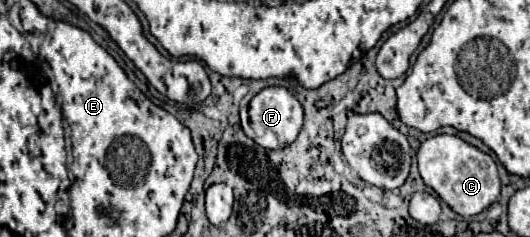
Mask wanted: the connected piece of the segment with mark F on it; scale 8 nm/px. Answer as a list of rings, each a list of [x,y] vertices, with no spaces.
[[[283,86],[263,88],[249,102],[249,118],[243,122],[243,130],[249,138],[253,138],[259,146],[267,150],[279,150],[289,146],[303,126],[303,108],[301,102]]]

